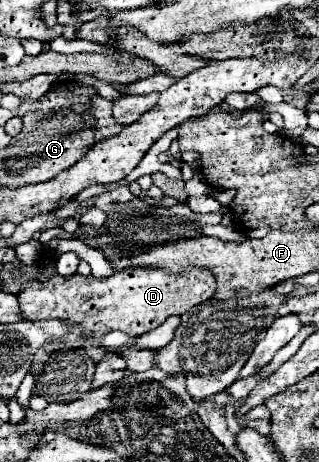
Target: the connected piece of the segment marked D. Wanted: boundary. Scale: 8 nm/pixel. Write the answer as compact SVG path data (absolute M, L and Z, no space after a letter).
M125 268L117 270L105 280L95 280L93 276L69 276L63 278L55 274L47 282L29 280L17 294L23 316L27 320L61 318L71 324L81 324L85 334L93 334L95 340L85 344L87 354L99 360L103 352L95 344L103 334L111 330L121 330L129 336L141 336L157 328L169 316L181 316L195 304L211 298L217 288L217 278L207 268L185 268L179 274L165 272L161 268Z

